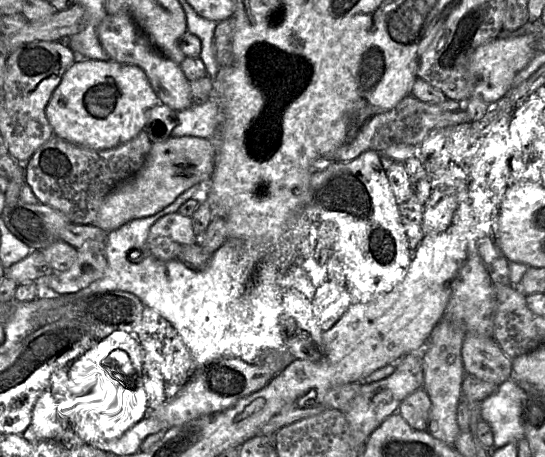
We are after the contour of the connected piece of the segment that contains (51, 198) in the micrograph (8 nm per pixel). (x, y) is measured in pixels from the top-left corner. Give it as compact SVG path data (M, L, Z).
M145 130L140 131L131 140L105 150L87 148L54 135L24 164L24 181L31 187L40 203L62 212L70 222L94 225L104 199L115 187L131 178L142 168L151 145Z

